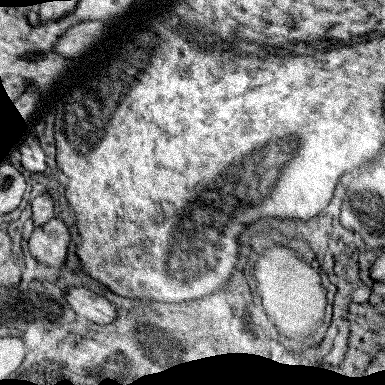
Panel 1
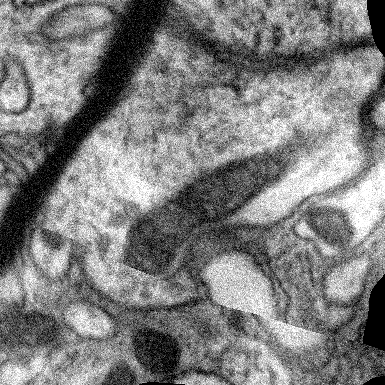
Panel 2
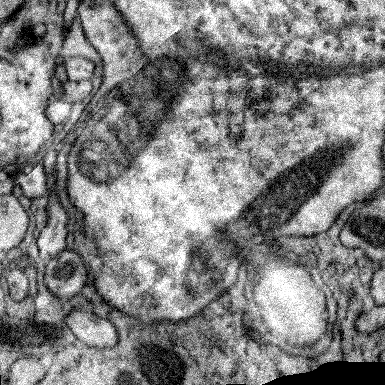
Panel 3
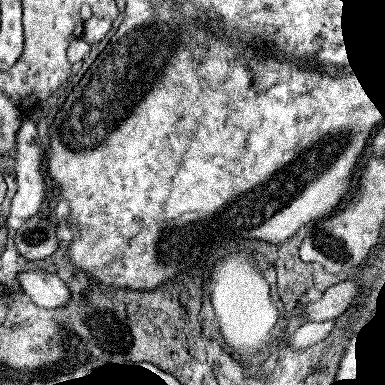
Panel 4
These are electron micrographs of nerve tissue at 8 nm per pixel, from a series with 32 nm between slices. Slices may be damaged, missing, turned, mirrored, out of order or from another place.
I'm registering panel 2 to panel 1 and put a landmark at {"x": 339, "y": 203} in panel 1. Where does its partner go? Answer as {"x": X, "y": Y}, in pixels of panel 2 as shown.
{"x": 300, "y": 217}

